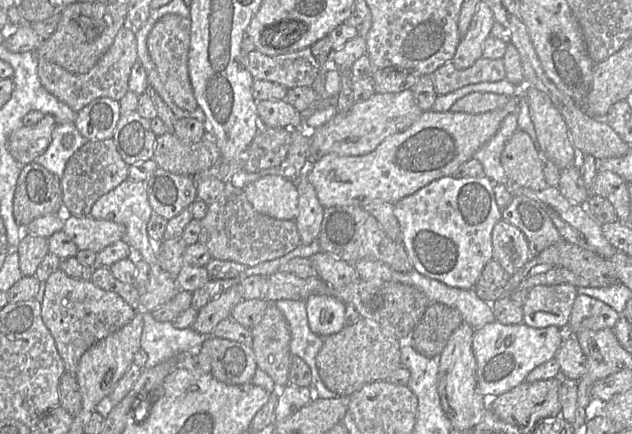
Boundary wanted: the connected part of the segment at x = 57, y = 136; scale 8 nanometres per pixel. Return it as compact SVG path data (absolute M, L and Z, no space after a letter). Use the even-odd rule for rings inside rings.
M74 122L58 124L52 132L52 140L47 150L34 162L61 178L69 158L88 141L78 132ZM68 135L73 136L70 148L63 145L63 139Z

